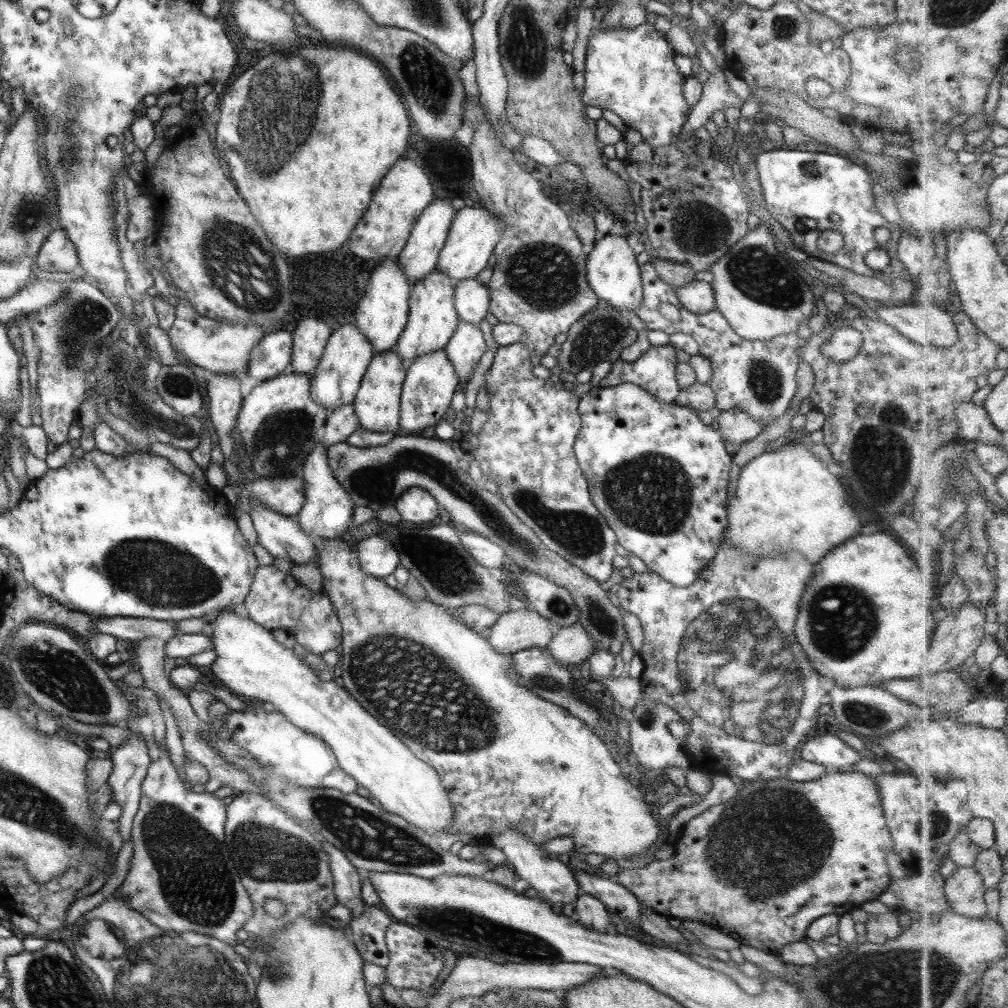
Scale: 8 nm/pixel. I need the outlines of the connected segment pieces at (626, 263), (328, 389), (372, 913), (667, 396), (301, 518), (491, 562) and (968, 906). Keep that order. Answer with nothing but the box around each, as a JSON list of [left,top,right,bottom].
[[585,234,641,312],[309,323,373,413],[348,906,389,968],[599,343,680,402],[293,441,353,538],[459,534,504,569],[945,866,987,918]]

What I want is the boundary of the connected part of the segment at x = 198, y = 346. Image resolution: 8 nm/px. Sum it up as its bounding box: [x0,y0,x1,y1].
[166,299,263,380]

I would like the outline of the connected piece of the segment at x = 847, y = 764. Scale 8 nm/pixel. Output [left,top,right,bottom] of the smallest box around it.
[800,734,863,770]

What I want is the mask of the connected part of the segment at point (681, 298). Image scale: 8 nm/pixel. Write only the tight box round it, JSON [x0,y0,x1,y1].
[675,279,715,314]

